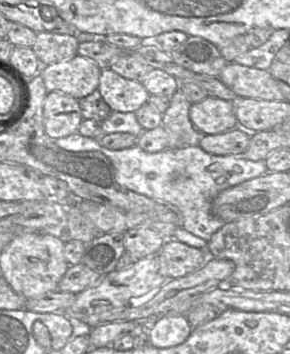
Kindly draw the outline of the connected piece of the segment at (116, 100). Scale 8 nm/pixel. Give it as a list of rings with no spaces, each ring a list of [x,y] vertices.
[[[110,68],[101,70],[98,91],[112,111],[136,112],[150,94],[141,82],[122,77]]]

